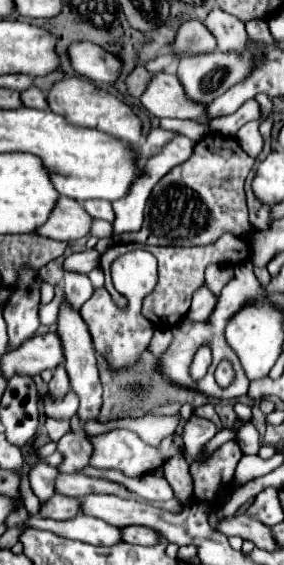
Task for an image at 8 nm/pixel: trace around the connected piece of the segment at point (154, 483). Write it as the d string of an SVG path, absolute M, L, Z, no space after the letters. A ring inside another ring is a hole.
M86 467L84 469L86 475L90 477L104 477L104 479L112 479L112 481L118 481L122 483L128 491L132 489L132 493L144 501L170 501L170 499L176 499L170 483L164 479L164 475L160 473L154 473L154 475L144 475L140 479L130 479L130 477L124 477L122 473L118 471L100 471L100 469L94 469L94 467Z

